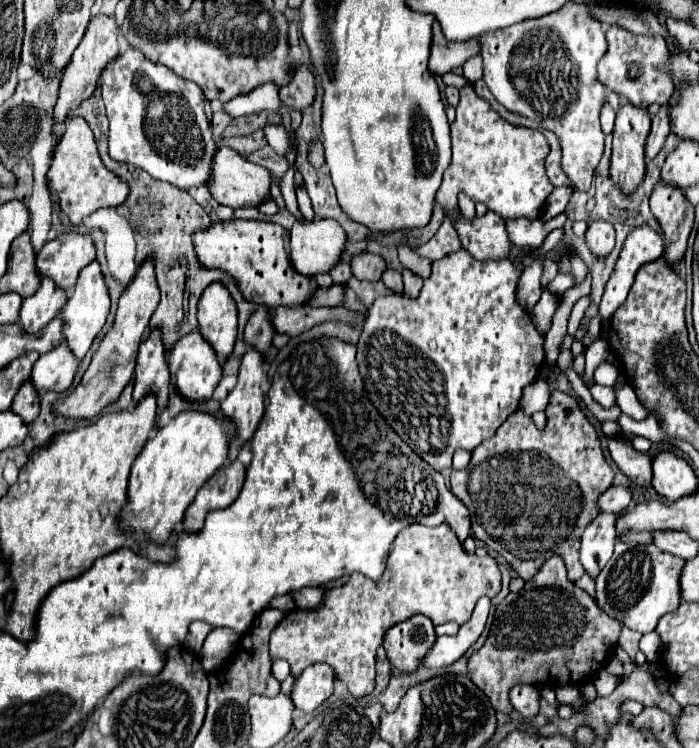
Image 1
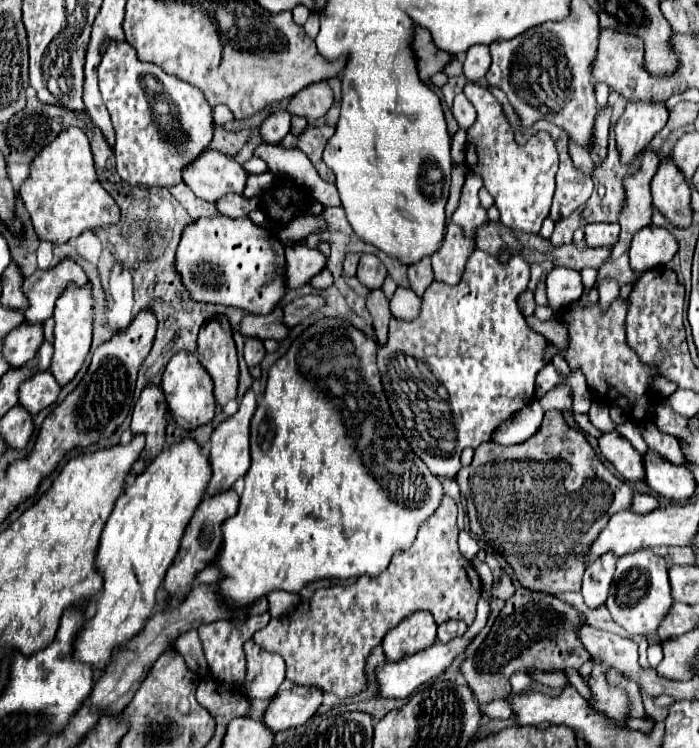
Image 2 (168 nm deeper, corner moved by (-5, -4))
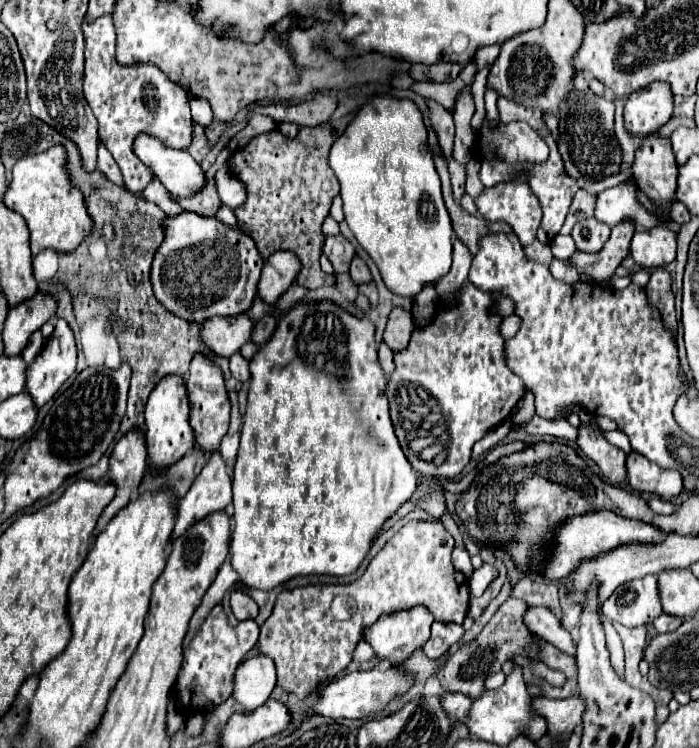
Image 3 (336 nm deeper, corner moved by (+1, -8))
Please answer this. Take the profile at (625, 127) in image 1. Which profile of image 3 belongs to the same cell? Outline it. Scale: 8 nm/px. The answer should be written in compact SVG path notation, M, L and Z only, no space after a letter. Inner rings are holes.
M650 84L650 88L642 88L638 92L632 92L632 96L626 100L624 106L624 128L634 136L650 136L658 132L660 126L664 126L672 116L672 92L666 88L666 84Z

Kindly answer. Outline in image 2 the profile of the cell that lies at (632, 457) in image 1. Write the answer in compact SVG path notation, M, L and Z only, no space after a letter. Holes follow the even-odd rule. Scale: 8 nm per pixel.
M606 432L606 434L602 434L598 438L598 448L600 448L602 456L622 474L624 480L636 482L636 480L644 478L642 456L618 432Z

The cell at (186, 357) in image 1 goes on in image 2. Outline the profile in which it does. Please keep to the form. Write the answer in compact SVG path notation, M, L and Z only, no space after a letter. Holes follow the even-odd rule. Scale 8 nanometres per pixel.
M178 352L168 362L168 366L162 374L162 392L164 392L166 404L168 404L168 412L170 412L168 416L174 422L174 426L178 426L180 430L196 430L198 426L212 422L214 408L216 408L214 394L212 394L212 378L200 366L196 354Z

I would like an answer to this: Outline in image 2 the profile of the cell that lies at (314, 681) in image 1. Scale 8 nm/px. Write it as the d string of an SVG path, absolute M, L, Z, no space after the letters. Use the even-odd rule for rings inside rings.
M294 686L286 692L278 692L276 698L268 704L262 722L272 732L282 732L288 728L298 728L314 716L322 704L322 692L316 688Z

